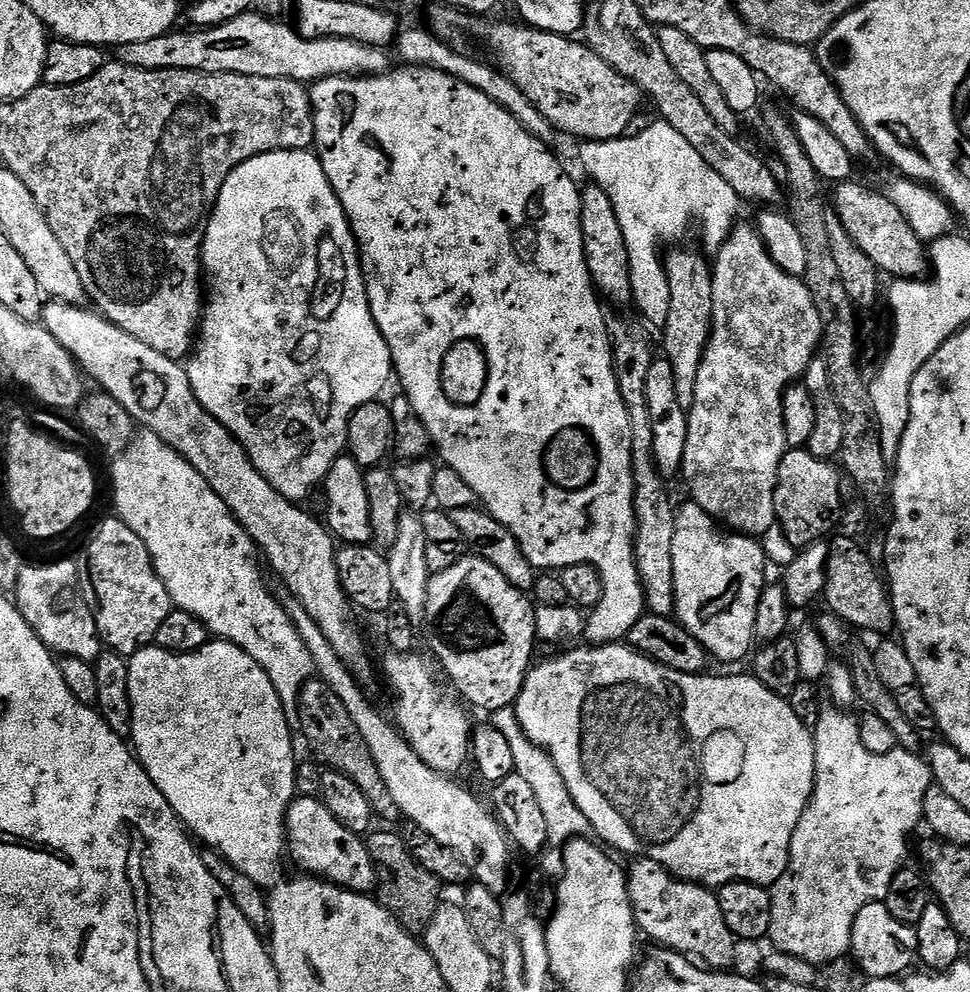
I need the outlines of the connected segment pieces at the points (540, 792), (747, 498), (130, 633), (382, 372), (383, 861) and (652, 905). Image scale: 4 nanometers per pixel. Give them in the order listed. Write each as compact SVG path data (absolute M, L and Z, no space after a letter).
M502 707L491 713L490 724L508 741L514 755L514 772L525 779L536 797L540 807L539 813L543 815L546 823L548 844L551 847L560 848L572 839L585 835L591 829L586 816L575 806L562 776L557 772L557 767L554 766L548 753L543 748L537 747L536 744L528 743L520 723L517 722L515 707Z
M740 222L733 228L720 251L715 253L714 267L711 269L711 273L712 293L714 294L712 322L708 345L702 358L702 366L698 366L698 382L694 386L692 407L687 409L688 429L686 430L686 454L684 455L682 476L688 479L688 488L692 491L691 499L698 506L702 506L702 510L706 510L706 514L710 514L713 520L719 522L725 529L731 530L733 533L760 538L770 530L772 524L777 523L774 494L776 493L780 463L785 452L789 451L786 442L786 426L782 422L784 391L797 383L804 373L808 371L810 362L817 359L818 349L824 339L823 324L818 310L815 309L814 299L811 298L810 290L804 285L803 279L786 274L781 270L778 264L770 258L759 232L751 223L744 224L744 222Z
M111 519L97 526L92 541L84 548L80 590L96 619L103 643L111 651L131 658L135 652L155 641L158 626L166 622L168 615L174 611L174 605L162 578L154 570L142 538L138 538L126 522Z
M277 151L250 158L250 162L236 167L226 178L212 207L208 229L204 235L202 268L206 273L206 303L198 325L198 339L186 364L190 386L198 402L235 440L244 445L250 462L278 490L278 494L293 502L304 502L312 487L323 485L331 464L345 451L348 443L348 419L363 404L373 403L376 396L394 376L392 355L372 317L368 301L368 286L364 283L364 269L356 247L356 235L348 224L344 207L330 186L315 151Z
M375 832L367 837L366 843L372 864L376 868L375 891L378 899L401 928L413 934L423 933L442 903L441 880L412 857L412 850L404 845L403 836L396 832Z
M636 858L630 864L626 875L637 929L643 935L645 932L653 945L683 952L685 956L703 962L709 969L731 969L736 960L738 941L722 918L719 895L711 887L673 876L653 860Z

